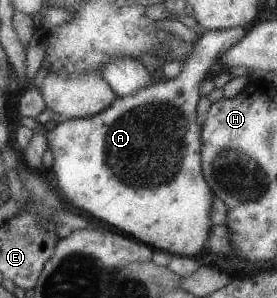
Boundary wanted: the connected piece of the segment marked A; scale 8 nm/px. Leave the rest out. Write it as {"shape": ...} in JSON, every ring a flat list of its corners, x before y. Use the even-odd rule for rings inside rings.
{"shape":[[236,26,236,28,226,28,226,30,203,30,202,34,200,34,198,37,195,38,194,44,192,44,192,50,190,50,190,56,188,56,188,60,186,62,182,62,182,64,179,64,180,67,180,74,178,76,174,76,174,78,171,79,164,79,164,78,157,78,155,81,148,86,148,88,140,88,140,90,136,90,136,92,132,92,132,94,128,94,128,96,123,96,122,98,116,97,116,100,108,106,108,108,105,108,100,114,96,114,96,116,89,116,88,118,79,118,79,119,64,119,64,121,56,124,54,128,51,130,46,130,42,124,39,124,36,119,33,119,31,116,22,116,20,118,20,122,18,124,22,124,22,126,26,126,26,128,29,128,32,132,42,132,44,134,44,138,46,139,46,146,50,148,50,152,52,152,52,158,53,163,51,168,49,169,52,171,55,177,57,177,57,188,60,195,60,198,63,200,63,202,70,202,72,204,72,209,82,210,82,212,85,212,86,214,89,214,90,216,94,217,96,220,102,220,104,224,109,224,114,228,116,227,116,230,120,230,123,235,132,237,134,240,137,240,138,242,141,242,142,244,148,245,153,250,161,251,163,253,169,253,170,255,178,255,183,257,195,257,202,248,205,248,209,246,208,241,206,238,208,238,208,232,210,232,210,226,212,226,212,222,210,222,210,208,212,208,212,192,208,188,208,185,206,182,204,182,204,178,202,178,202,171,201,171,201,146,202,141,200,140,200,130,201,126,198,126,198,120,196,120,196,102,198,102,198,90,200,90,200,82,204,79,204,76,208,74,208,70,212,69,212,66,216,66,216,60,219,60,220,56,228,50,228,48,232,48,236,42,239,40,242,40,244,38,244,35,246,32,244,31,244,26]]}

